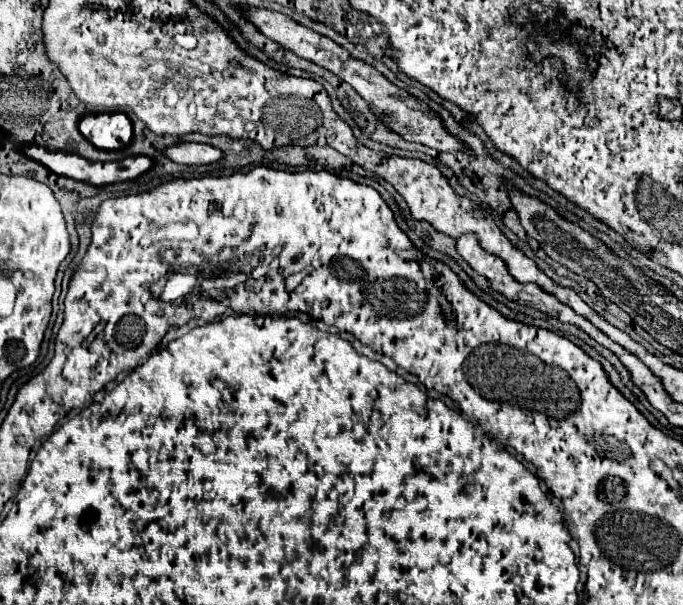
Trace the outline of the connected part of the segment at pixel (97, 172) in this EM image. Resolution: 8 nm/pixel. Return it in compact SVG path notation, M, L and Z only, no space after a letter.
M28 145L24 147L24 153L32 159L44 163L48 169L52 169L56 175L72 177L90 185L110 185L110 183L122 183L140 177L146 173L154 161L150 157L128 157L124 161L112 161L112 163L94 163L80 155L68 155L68 153L50 153L44 147Z

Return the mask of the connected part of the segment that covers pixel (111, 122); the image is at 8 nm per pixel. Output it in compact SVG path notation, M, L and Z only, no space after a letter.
M124 113L86 115L80 121L80 133L98 149L120 151L132 141L132 121Z

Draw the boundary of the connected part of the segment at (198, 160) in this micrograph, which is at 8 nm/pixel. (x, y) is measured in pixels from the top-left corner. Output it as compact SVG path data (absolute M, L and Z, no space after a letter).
M180 143L166 149L166 155L174 163L182 165L210 165L224 159L224 153L212 145L204 143Z

